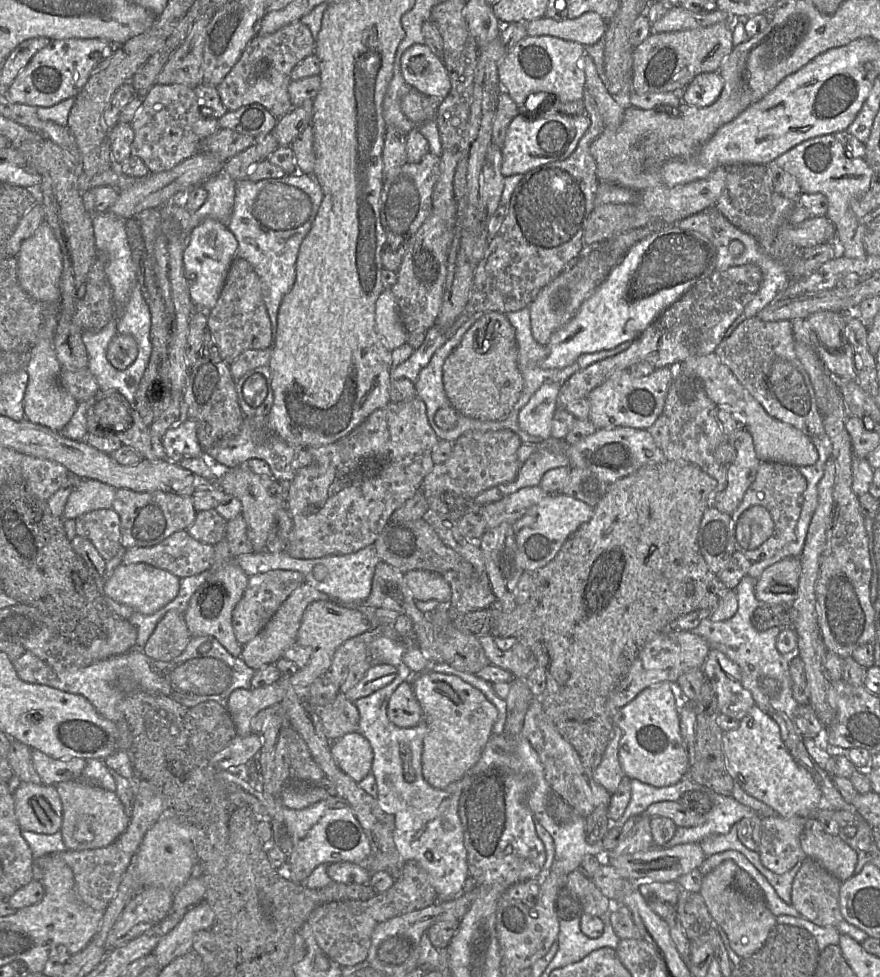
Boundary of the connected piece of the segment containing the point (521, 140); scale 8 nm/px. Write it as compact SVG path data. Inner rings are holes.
M536 112L534 115L529 113L519 113L509 124L504 144L501 148L502 163L501 173L504 177L514 174L522 174L537 168L541 165L561 161L568 158L576 149L581 137L590 125L590 119L586 113L580 115L549 114L548 112Z

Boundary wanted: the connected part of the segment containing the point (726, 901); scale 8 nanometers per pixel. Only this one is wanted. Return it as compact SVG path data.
M730 859L723 861L703 876L700 894L714 920L714 927L721 927L727 934L733 951L741 958L747 958L764 946L770 932L777 925L777 917L766 903L750 901L733 888L733 878L738 868Z

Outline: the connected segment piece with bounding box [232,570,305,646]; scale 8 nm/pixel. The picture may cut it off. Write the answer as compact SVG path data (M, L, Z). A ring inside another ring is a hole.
M271 570L250 576L246 590L232 614L232 625L237 641L243 646L252 640L288 596L303 583L305 583L304 575L292 570Z

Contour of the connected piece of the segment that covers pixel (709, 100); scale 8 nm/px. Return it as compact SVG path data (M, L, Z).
M718 72L701 73L679 93L680 98L690 106L707 107L718 99L723 85Z

